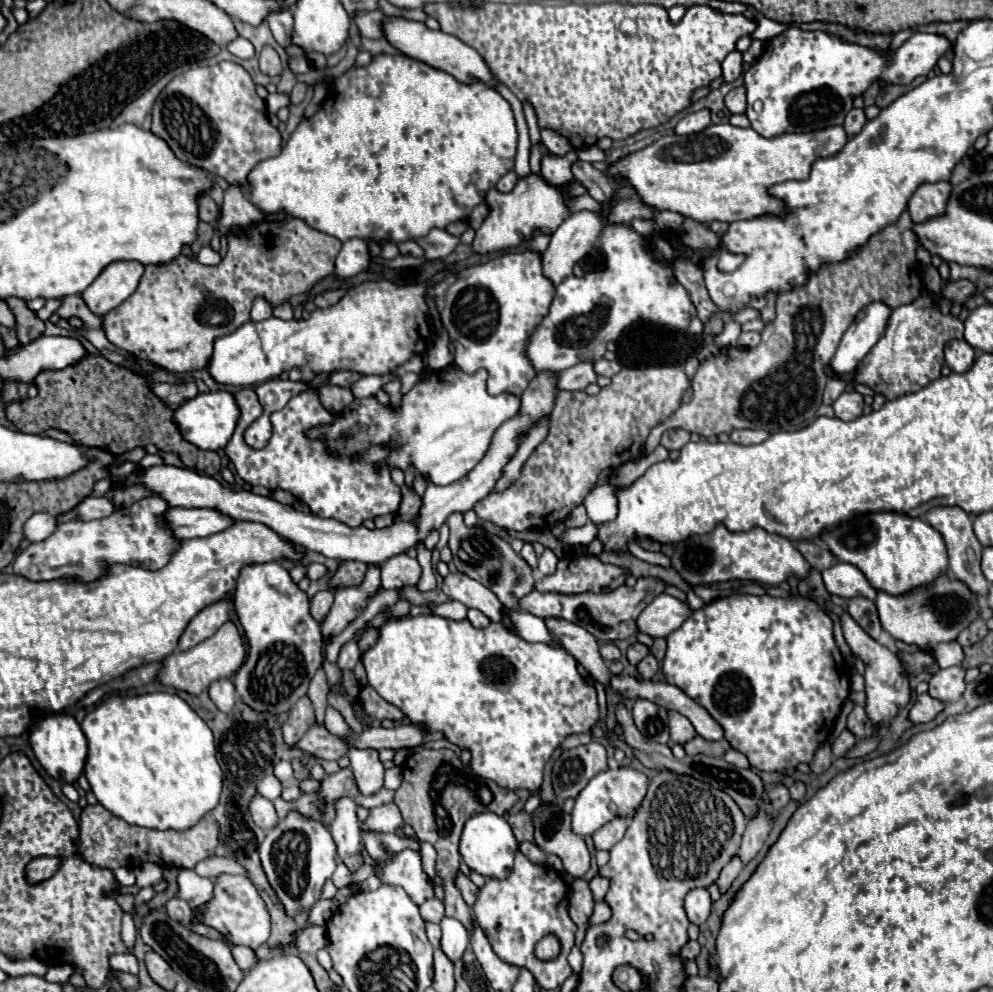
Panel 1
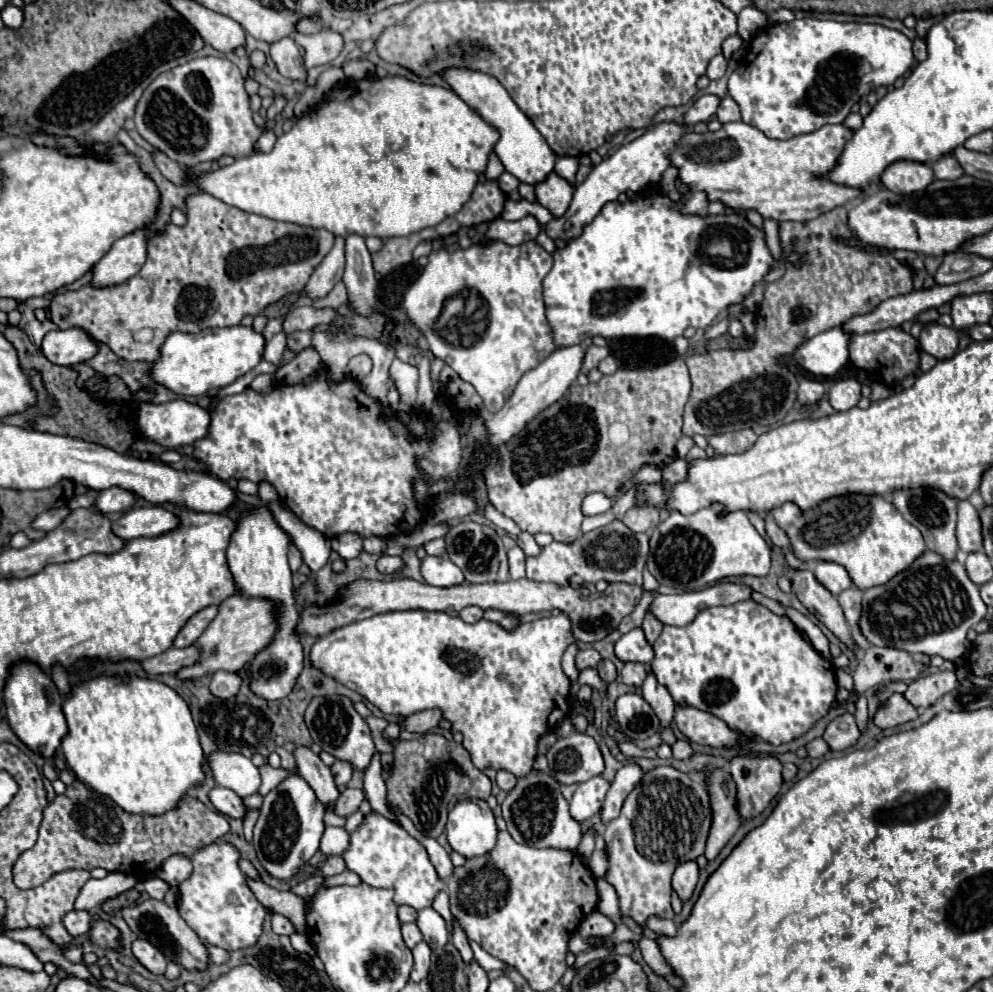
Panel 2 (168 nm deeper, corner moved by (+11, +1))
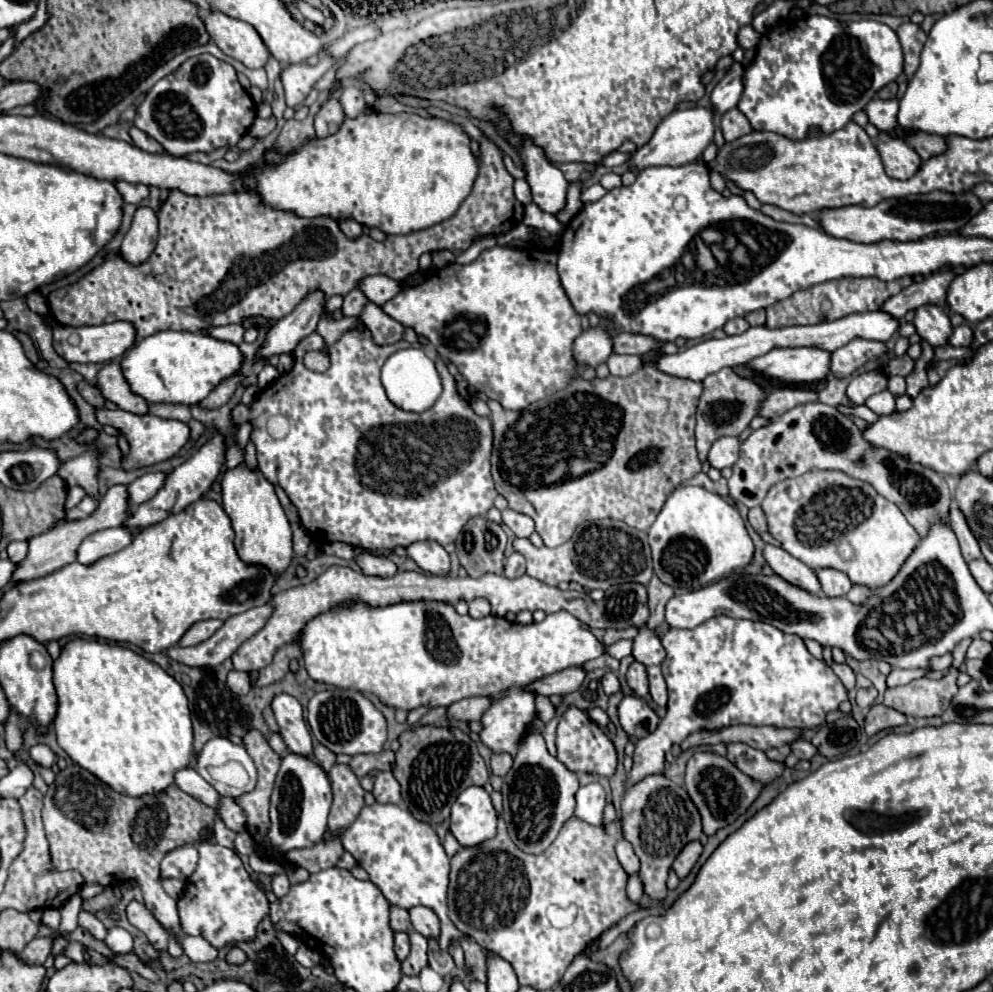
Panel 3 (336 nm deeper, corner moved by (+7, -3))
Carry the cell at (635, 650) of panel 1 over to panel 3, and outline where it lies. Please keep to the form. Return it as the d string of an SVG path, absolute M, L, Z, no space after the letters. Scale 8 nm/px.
M647 626L639 628L639 634L633 638L633 656L645 666L661 664L665 658L665 648L661 646L659 636Z

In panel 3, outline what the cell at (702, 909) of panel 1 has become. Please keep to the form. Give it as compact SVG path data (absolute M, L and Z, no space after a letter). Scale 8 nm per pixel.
M695 840L695 842L689 842L689 844L677 854L677 858L675 858L675 862L673 862L673 870L677 872L679 878L685 878L685 876L689 874L689 870L691 870L693 864L697 862L701 850L703 850L701 842Z

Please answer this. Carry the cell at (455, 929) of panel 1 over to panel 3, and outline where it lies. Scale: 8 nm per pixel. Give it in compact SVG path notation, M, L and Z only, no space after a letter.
M413 906L413 908L409 908L409 916L411 916L413 928L417 932L421 932L425 938L429 938L429 936L439 938L439 920L437 920L437 914L431 908Z

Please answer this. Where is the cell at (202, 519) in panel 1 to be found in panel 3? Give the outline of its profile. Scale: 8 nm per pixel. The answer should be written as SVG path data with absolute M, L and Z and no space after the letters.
M121 526L107 528L107 530L101 530L101 532L93 532L91 536L87 536L79 544L79 548L77 548L77 562L81 562L83 566L91 566L99 558L123 550L125 546L131 544L133 532L135 530L121 528Z

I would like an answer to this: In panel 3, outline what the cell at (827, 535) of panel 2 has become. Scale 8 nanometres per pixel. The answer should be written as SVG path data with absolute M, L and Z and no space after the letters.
M811 470L805 476L777 482L769 488L765 500L761 502L761 508L767 518L767 532L791 556L799 558L811 570L841 570L849 576L849 580L853 580L853 584L863 584L873 590L893 580L893 576L899 572L899 568L907 560L909 552L913 552L919 540L915 528L907 522L907 518L893 502L879 496L871 484L851 478L841 470Z

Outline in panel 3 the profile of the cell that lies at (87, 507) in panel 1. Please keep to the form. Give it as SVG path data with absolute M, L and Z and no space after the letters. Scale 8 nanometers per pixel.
M149 472L139 476L129 484L129 504L137 506L143 504L145 500L151 500L157 494L157 490L165 484L165 480L167 480L165 472Z

